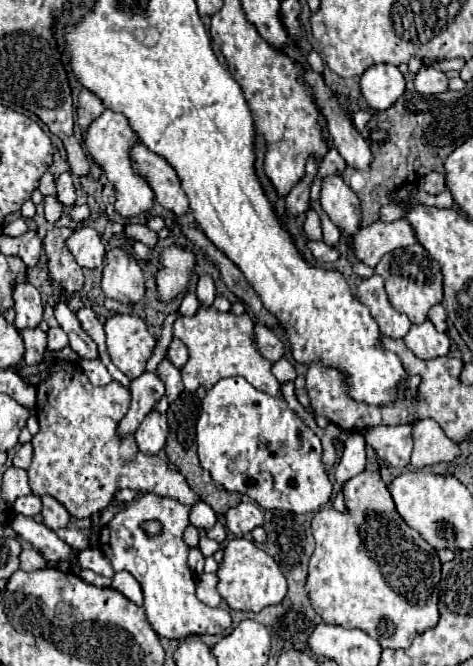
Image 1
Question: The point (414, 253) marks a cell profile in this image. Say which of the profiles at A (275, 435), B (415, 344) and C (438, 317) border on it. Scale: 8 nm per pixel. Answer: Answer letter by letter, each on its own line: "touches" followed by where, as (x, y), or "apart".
A: apart
B: touches (419, 323)
C: touches (431, 307)

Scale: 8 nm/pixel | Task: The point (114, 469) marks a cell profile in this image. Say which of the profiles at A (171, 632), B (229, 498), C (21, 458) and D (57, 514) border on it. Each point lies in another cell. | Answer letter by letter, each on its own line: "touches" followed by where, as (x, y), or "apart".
A: touches (166, 496)
B: touches (188, 484)
C: touches (32, 455)
D: touches (58, 501)

